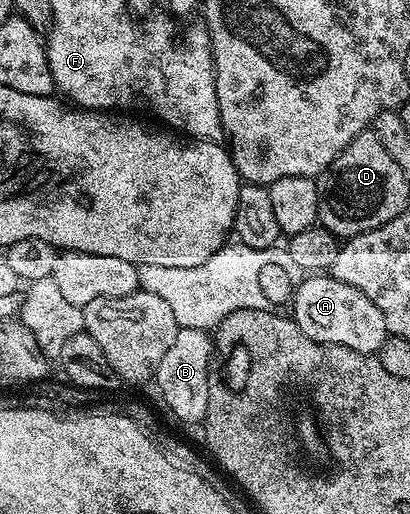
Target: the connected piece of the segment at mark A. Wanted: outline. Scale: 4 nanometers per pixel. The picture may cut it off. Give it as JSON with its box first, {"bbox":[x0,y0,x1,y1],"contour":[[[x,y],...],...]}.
{"bbox":[292,275,388,354],"contour":[[[306,275],[301,279],[292,298],[292,316],[303,335],[321,345],[352,347],[354,353],[377,354],[388,336],[386,324],[380,307],[364,291],[329,275]]]}

